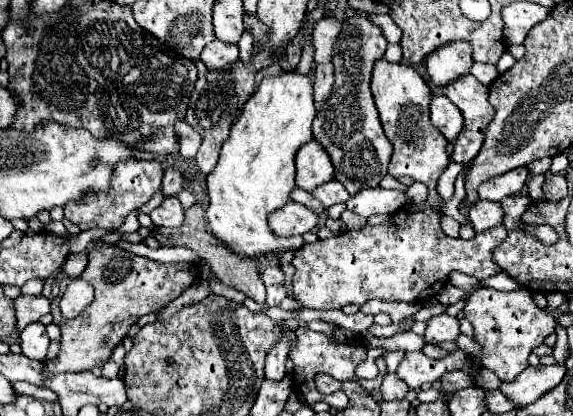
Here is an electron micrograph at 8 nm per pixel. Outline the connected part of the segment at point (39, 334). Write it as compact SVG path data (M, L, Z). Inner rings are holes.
M41 322L29 324L19 336L19 344L27 358L43 362L47 354L47 346L49 346L49 336L45 332L45 326Z

